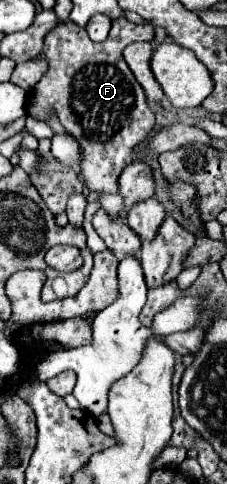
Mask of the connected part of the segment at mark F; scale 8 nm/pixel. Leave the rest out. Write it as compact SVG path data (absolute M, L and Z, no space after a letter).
M114 18L112 30L104 42L92 42L88 32L70 20L58 22L44 40L40 56L46 58L50 66L30 92L28 112L38 120L46 120L50 110L58 114L60 124L82 146L82 176L92 192L118 192L118 176L132 160L137 159L134 148L146 140L154 126L154 110L122 58L122 48L130 42L152 42L152 38L152 26Z

